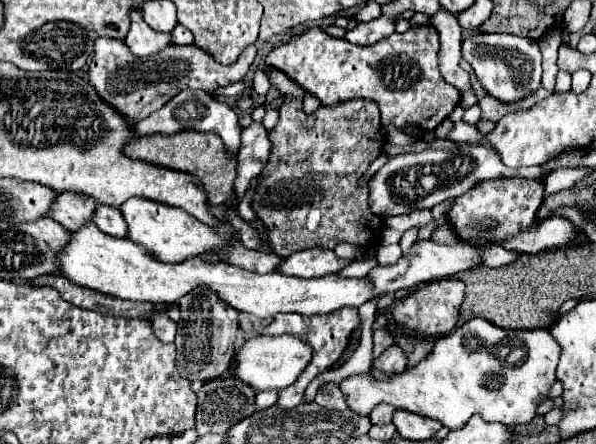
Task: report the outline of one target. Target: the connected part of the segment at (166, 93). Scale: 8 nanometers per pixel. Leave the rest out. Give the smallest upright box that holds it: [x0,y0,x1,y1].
[89,37,257,125]

